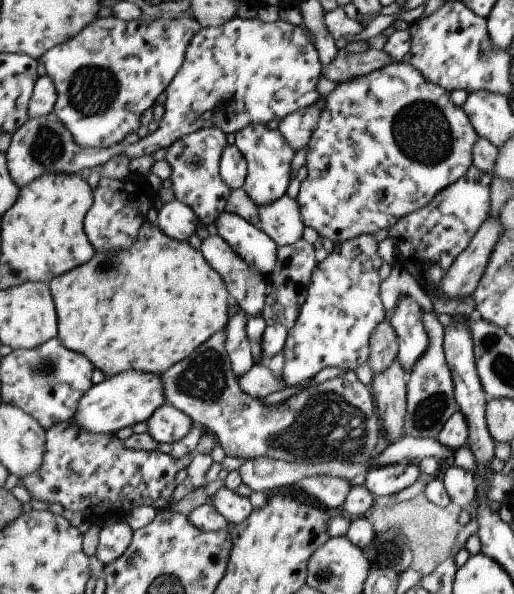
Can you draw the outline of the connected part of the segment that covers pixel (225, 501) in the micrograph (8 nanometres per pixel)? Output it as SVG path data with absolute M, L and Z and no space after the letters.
M221 486L210 497L211 504L229 525L243 521L252 510L246 497L235 494L225 486Z

